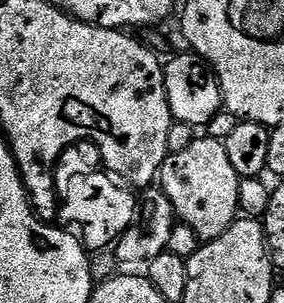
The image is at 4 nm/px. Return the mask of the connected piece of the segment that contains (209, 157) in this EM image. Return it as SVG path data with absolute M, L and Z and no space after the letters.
M198 136L187 151L170 153L161 165L159 189L170 200L176 220L191 227L202 242L214 241L238 220L242 177L227 159L224 140Z

